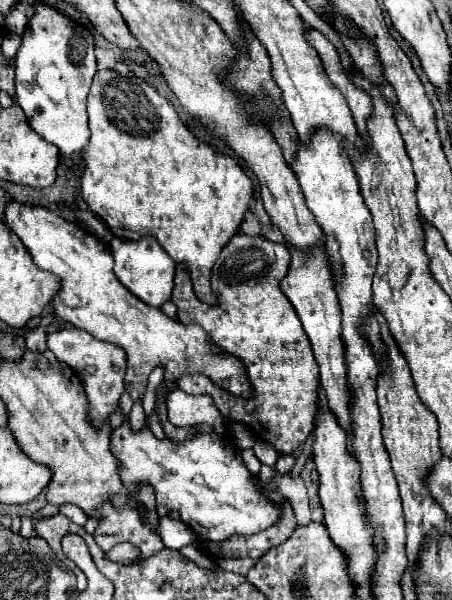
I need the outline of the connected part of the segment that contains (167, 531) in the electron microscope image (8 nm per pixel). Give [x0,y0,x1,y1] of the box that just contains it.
[155,517,195,549]

